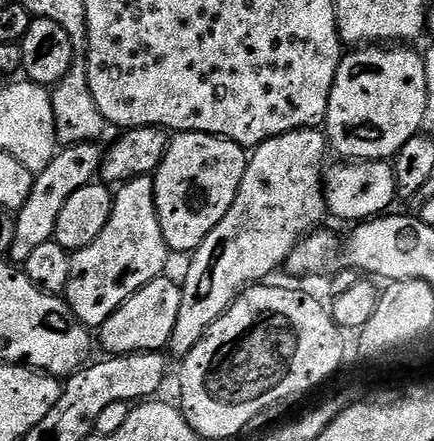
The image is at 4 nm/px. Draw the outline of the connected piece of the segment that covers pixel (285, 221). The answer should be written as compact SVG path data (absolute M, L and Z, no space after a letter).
M304 129L301 131L290 131L284 135L273 137L269 141L265 141L261 146L254 148L250 152L247 160L247 168L245 169L245 177L241 177L241 185L237 189L237 197L233 201L233 205L229 209L229 213L225 213L225 217L221 217L221 221L217 225L217 229L213 229L213 233L209 233L209 237L205 237L205 241L190 256L191 264L187 267L187 276L181 279L183 292L181 293L181 310L177 313L177 325L173 325L173 337L169 344L170 358L175 361L181 361L193 349L193 345L197 345L197 341L201 341L201 337L205 337L205 333L213 325L213 321L217 321L229 309L229 305L237 296L239 296L245 288L252 285L259 285L264 282L266 275L271 275L275 270L282 268L287 262L288 256L291 255L297 244L302 239L306 239L312 231L320 226L319 223L323 219L323 215L328 214L327 196L325 194L325 167L323 158L329 155L329 140L322 130Z

